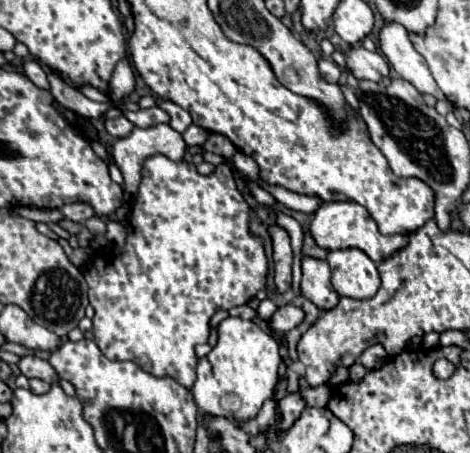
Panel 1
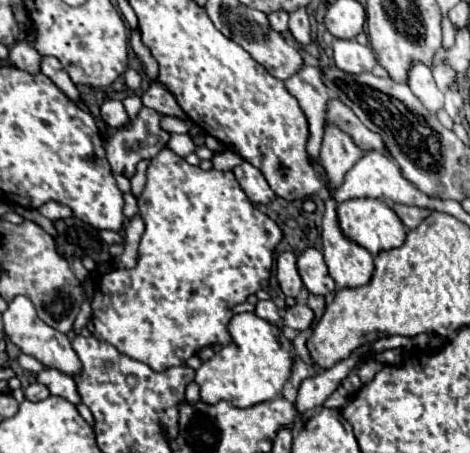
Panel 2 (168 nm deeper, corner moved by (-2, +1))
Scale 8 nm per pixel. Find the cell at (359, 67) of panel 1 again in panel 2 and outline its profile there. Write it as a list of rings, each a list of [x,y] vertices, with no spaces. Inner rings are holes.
[[[336,39],[332,43],[332,49],[334,49],[334,63],[344,73],[360,75],[360,73],[372,71],[376,65],[374,51],[370,47],[360,45],[356,39],[350,39],[350,41]]]

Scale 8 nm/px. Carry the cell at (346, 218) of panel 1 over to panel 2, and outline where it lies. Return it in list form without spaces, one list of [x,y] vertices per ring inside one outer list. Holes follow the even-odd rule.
[[[366,197],[366,199],[348,199],[348,201],[340,203],[338,205],[338,225],[350,241],[362,245],[372,255],[390,251],[394,247],[402,247],[402,243],[406,241],[404,225],[400,223],[396,213],[382,199]]]

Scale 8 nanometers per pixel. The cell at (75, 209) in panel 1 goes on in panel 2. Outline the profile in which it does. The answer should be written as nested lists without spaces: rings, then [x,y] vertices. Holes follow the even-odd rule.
[[[48,201],[48,203],[44,203],[38,211],[40,211],[44,217],[48,217],[50,221],[58,221],[58,219],[74,217],[74,213],[70,211],[70,207],[60,205],[60,203],[56,203],[56,201]]]

